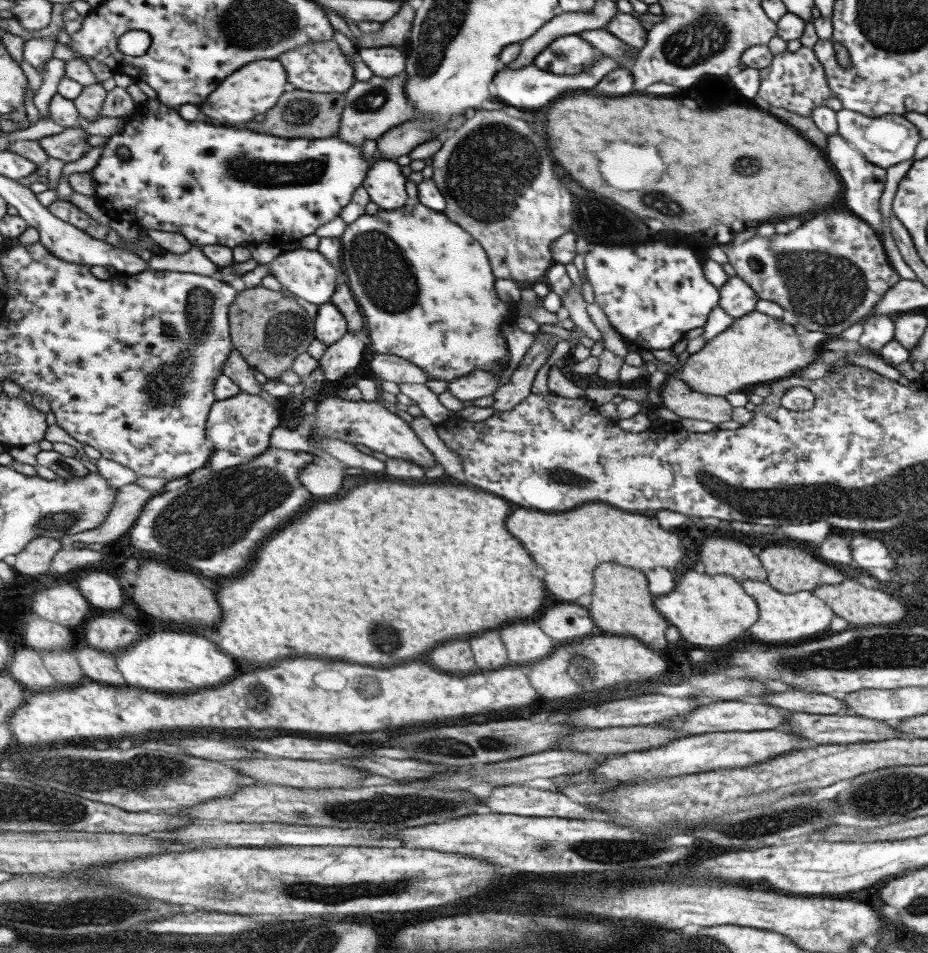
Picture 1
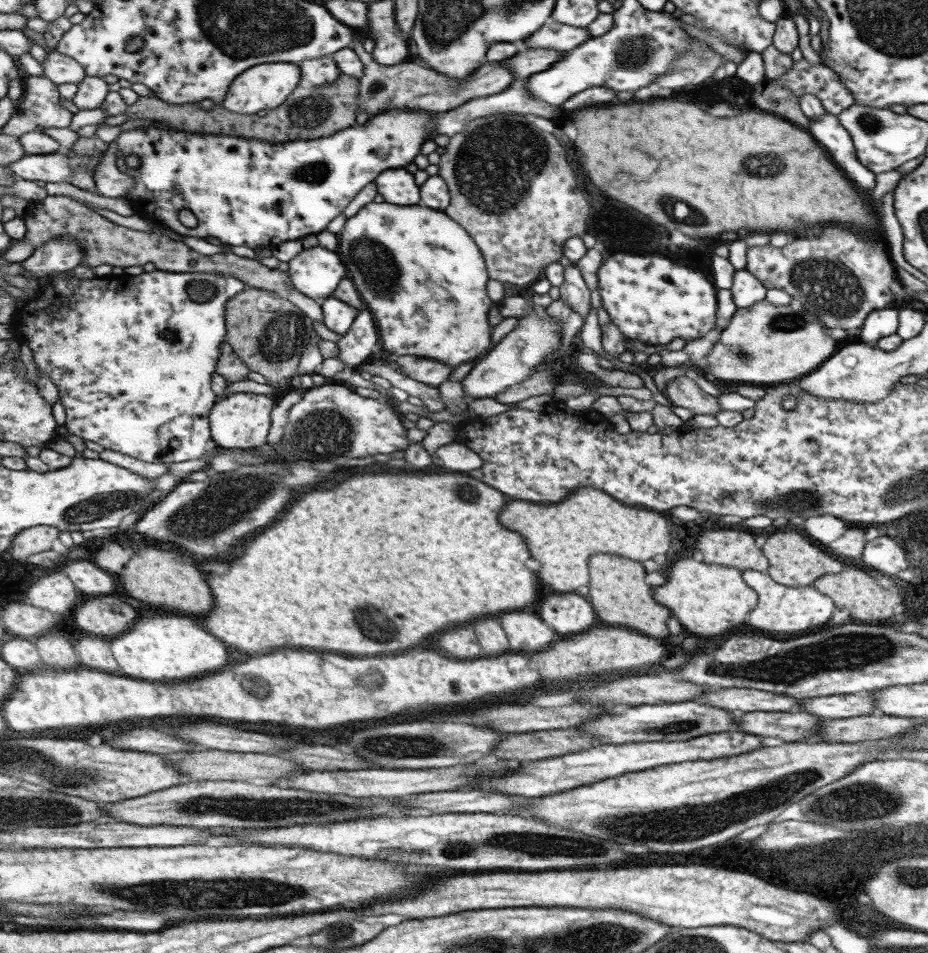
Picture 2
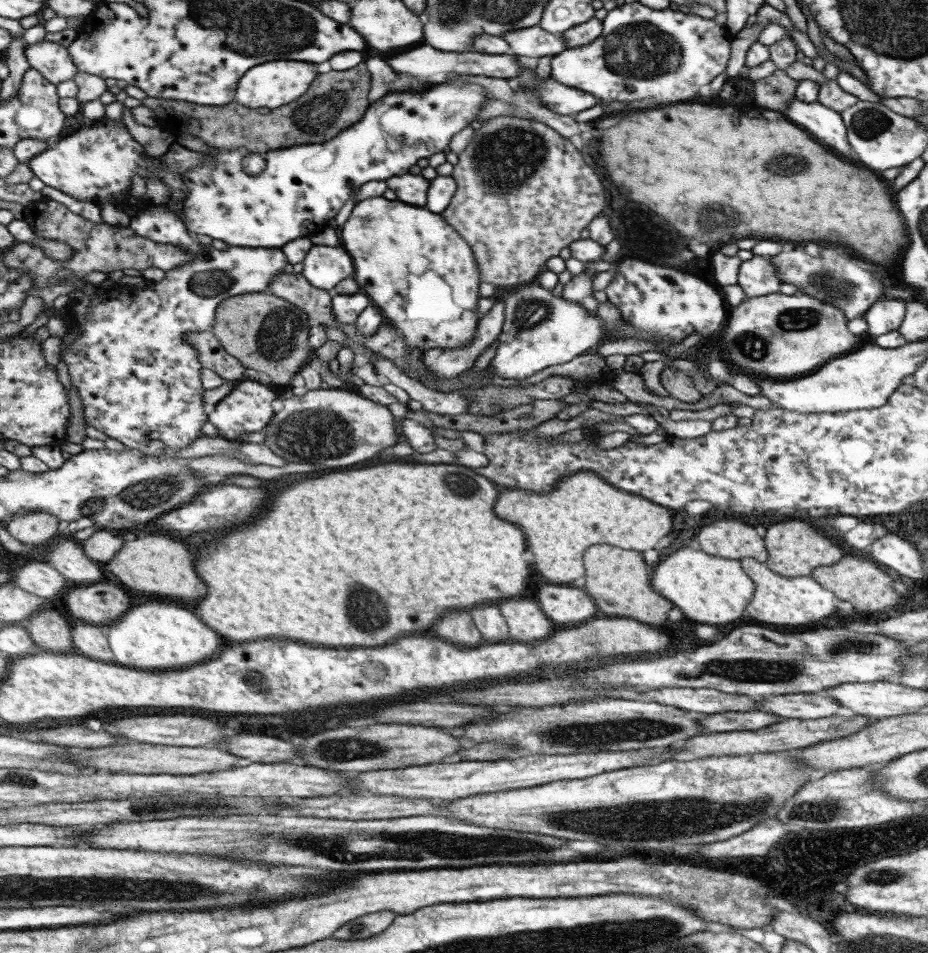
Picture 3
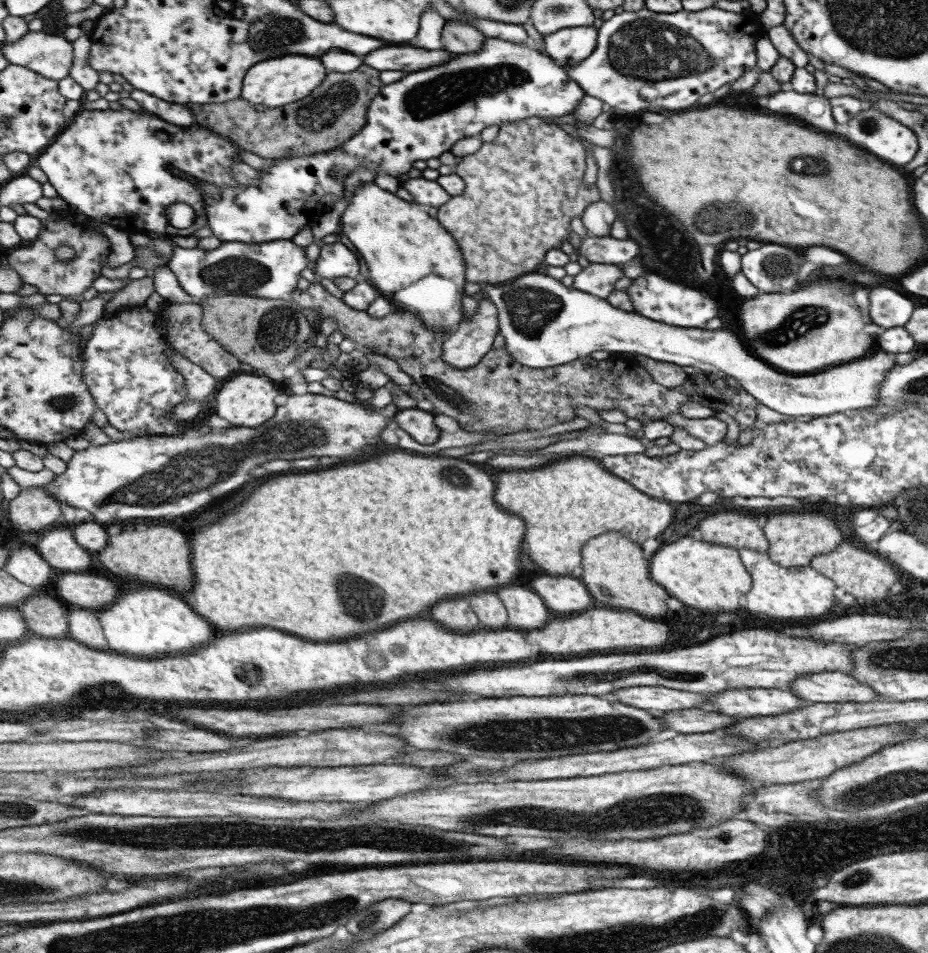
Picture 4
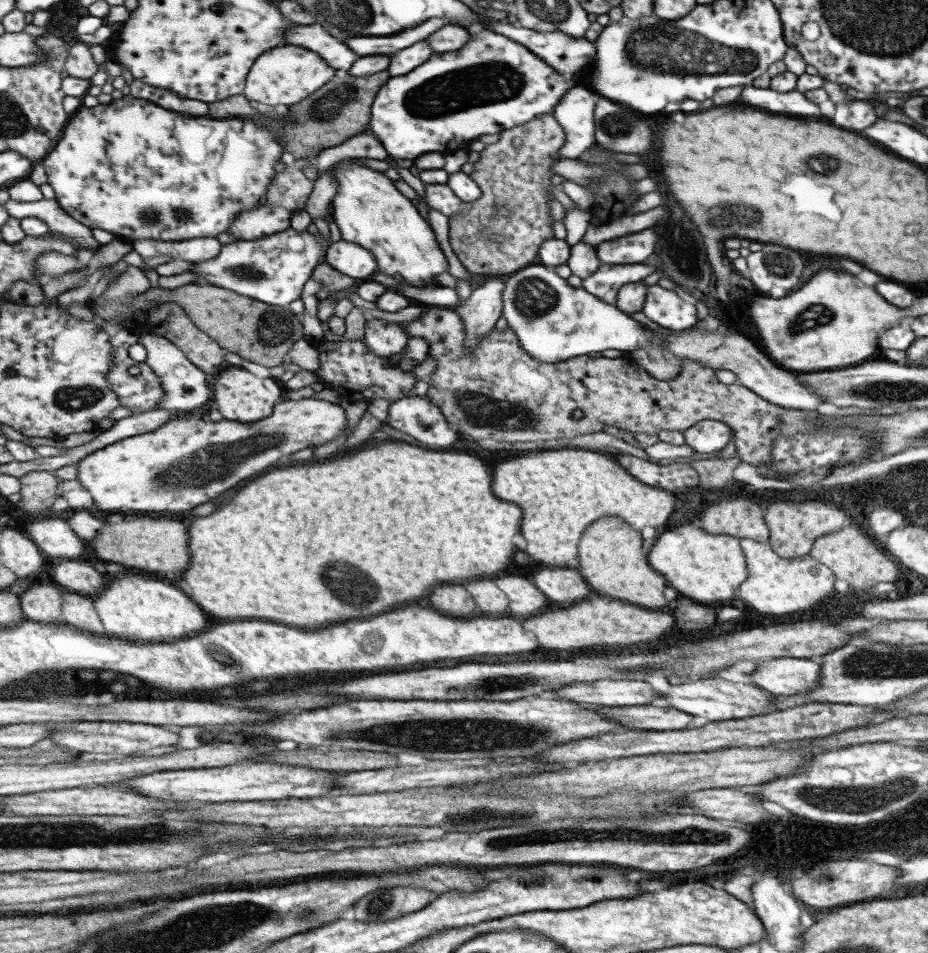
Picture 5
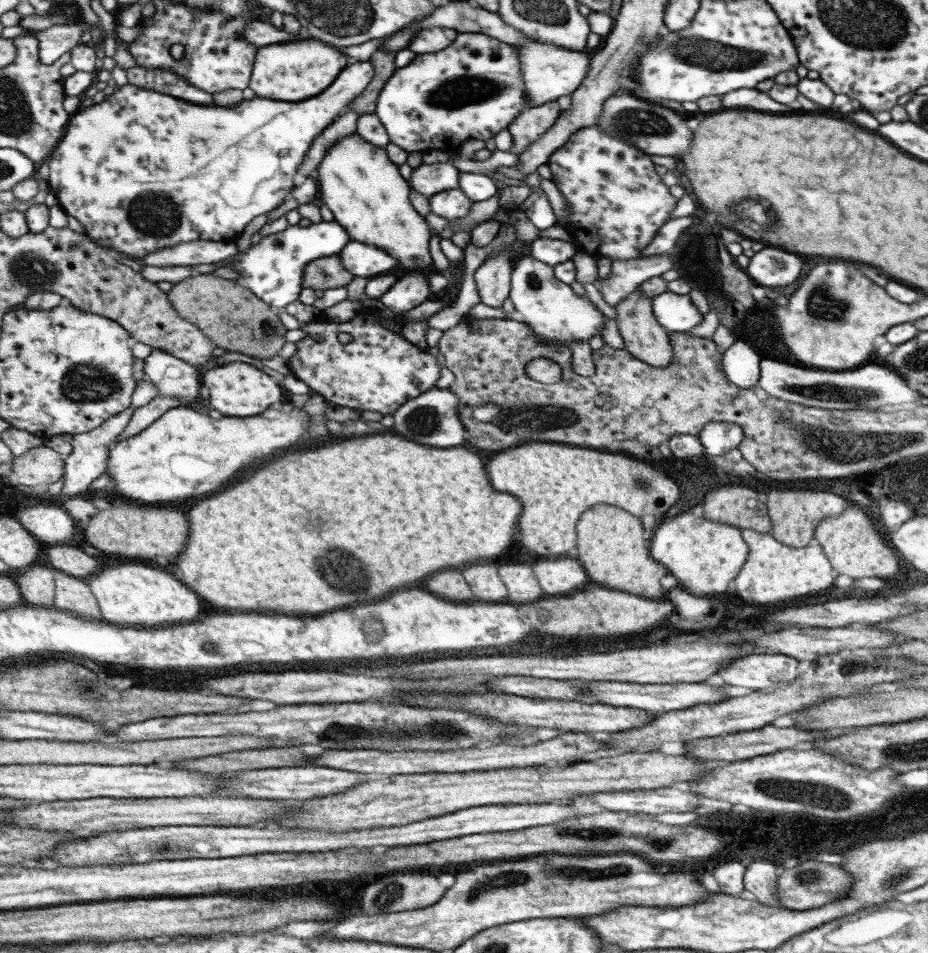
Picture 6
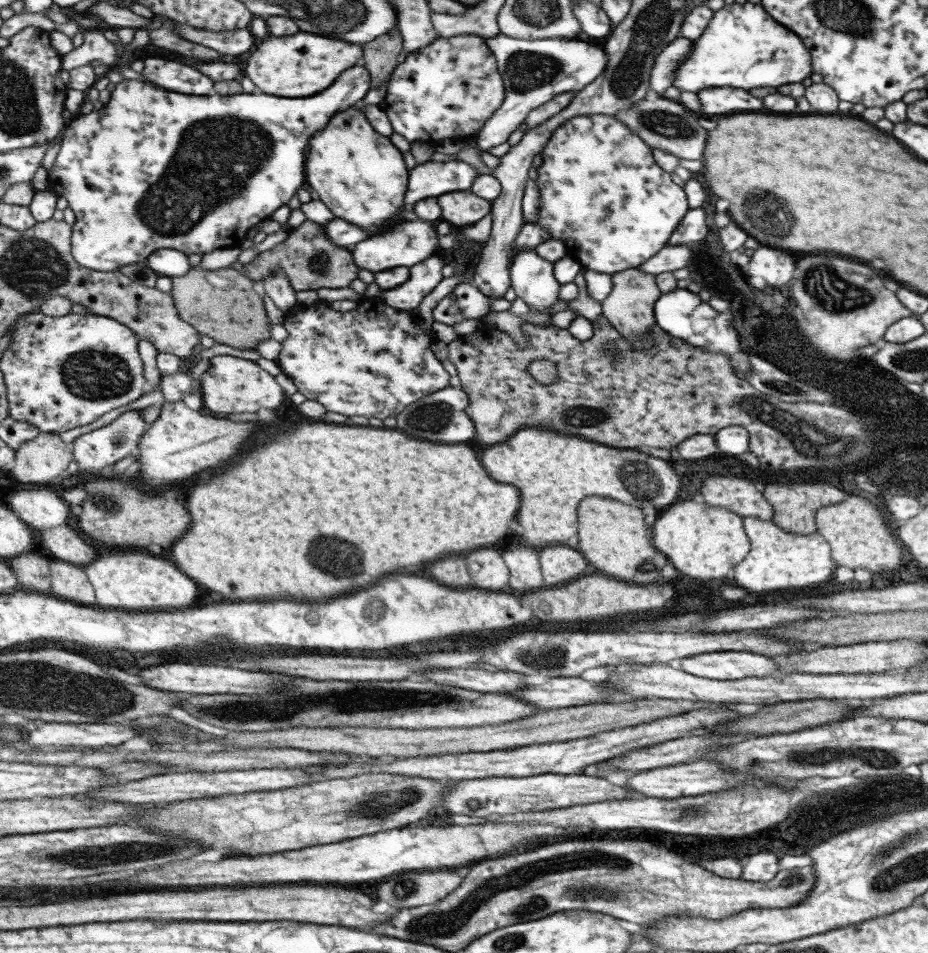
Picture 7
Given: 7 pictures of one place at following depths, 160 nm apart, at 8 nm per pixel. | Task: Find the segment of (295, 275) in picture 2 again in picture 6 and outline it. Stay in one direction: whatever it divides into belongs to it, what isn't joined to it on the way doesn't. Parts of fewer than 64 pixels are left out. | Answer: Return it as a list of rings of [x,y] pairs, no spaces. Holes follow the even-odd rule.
[[[347,241],[338,252],[342,264],[355,277],[375,277],[395,266],[395,258],[389,256],[382,248],[363,244],[362,241]]]

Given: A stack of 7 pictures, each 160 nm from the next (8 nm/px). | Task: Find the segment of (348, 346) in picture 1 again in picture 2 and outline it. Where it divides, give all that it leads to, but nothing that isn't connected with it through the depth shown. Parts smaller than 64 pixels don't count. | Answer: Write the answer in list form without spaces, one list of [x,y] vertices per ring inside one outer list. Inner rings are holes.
[[[364,308],[363,311],[356,314],[351,327],[335,344],[337,344],[339,350],[336,358],[344,362],[345,366],[354,370],[355,367],[366,362],[367,357],[379,348],[377,326],[374,325],[370,312],[367,312],[367,309]]]

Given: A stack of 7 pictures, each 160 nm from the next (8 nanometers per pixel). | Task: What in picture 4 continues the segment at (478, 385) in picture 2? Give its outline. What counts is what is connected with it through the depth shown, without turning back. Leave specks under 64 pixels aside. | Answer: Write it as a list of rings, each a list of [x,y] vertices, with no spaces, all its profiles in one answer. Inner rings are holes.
[[[533,271],[499,286],[478,285],[483,296],[496,306],[498,333],[505,341],[503,347],[507,356],[534,369],[559,366],[595,351],[605,351],[613,356],[632,353],[680,367],[692,366],[706,374],[729,376],[763,406],[779,414],[806,419],[859,411],[879,404],[879,384],[895,365],[893,354],[874,349],[866,357],[819,374],[787,376],[751,356],[739,342],[739,337],[727,330],[680,328],[654,322],[612,307],[605,299],[566,287],[546,274]]]

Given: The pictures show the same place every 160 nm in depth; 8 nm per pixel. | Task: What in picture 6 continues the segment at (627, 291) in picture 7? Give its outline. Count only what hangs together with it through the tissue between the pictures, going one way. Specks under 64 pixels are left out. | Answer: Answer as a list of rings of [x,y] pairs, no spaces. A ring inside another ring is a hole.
[[[633,289],[627,296],[612,307],[615,309],[615,322],[618,326],[619,336],[623,340],[625,349],[631,356],[652,367],[661,368],[668,365],[671,360],[671,344],[668,333],[657,324],[655,317],[651,314],[652,299],[642,295],[637,289]]]

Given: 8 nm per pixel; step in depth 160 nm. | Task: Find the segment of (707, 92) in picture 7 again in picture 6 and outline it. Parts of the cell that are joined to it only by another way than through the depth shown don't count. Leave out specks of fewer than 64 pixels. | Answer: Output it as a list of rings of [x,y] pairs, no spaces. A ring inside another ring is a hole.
[[[735,90],[721,96],[721,108],[741,108],[741,110],[761,110],[761,112],[787,112],[789,108],[773,102],[767,94],[757,90]]]

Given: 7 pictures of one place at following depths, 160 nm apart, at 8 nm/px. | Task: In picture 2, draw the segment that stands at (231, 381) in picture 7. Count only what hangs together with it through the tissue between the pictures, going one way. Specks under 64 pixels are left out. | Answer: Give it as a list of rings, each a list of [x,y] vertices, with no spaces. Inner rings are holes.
[[[245,392],[235,393],[230,397],[225,397],[214,406],[210,414],[210,427],[212,430],[212,440],[216,442],[217,447],[223,449],[243,449],[253,450],[260,448],[267,442],[267,434],[271,432],[271,412],[275,408],[277,400],[273,396]]]

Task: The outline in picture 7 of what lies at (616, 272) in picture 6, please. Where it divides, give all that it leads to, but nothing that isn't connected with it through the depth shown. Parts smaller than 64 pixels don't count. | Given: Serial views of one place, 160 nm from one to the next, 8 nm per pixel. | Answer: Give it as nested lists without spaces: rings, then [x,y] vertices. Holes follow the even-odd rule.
[[[665,245],[649,260],[639,264],[637,269],[645,274],[655,276],[660,272],[679,270],[688,264],[691,249],[689,245]]]

